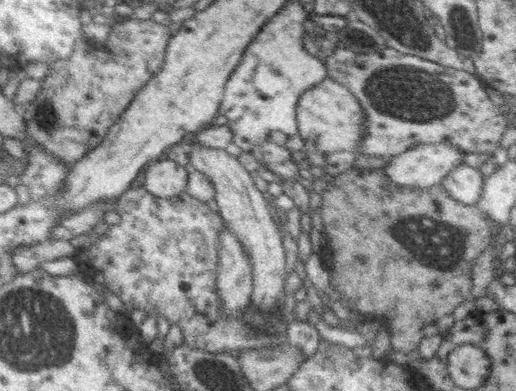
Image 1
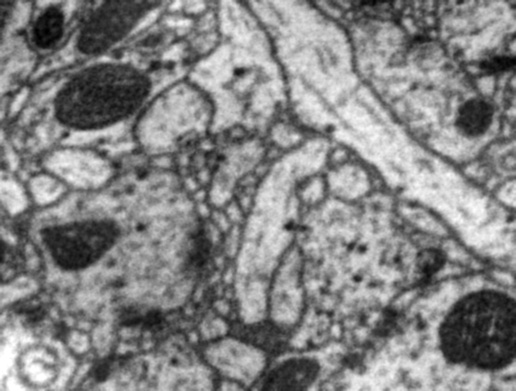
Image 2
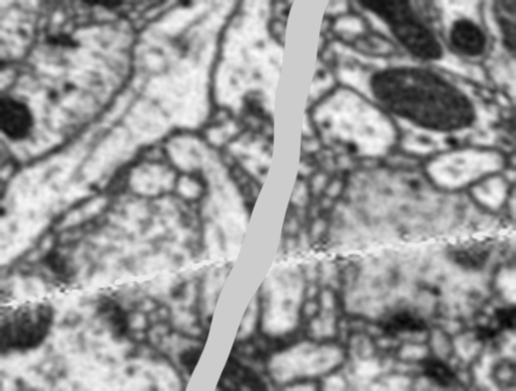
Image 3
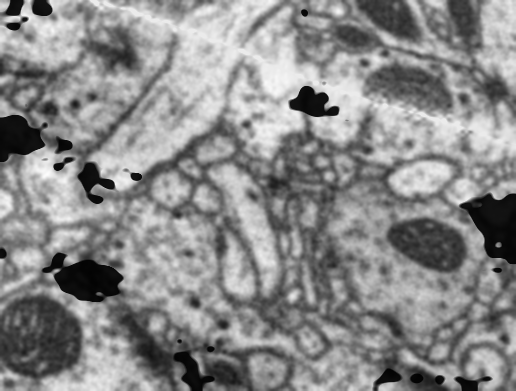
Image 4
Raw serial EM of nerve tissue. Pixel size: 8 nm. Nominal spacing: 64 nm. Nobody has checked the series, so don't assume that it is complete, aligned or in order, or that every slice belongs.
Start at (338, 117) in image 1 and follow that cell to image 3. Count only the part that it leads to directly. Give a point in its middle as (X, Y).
(349, 124)

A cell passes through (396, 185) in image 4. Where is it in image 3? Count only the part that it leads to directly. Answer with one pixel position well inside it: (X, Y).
(459, 168)

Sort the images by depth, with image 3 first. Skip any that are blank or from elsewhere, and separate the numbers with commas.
3, 2, 1, 4

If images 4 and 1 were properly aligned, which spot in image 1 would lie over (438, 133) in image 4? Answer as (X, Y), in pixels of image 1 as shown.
(429, 128)

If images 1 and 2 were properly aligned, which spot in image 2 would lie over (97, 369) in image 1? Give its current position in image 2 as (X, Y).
(417, 369)

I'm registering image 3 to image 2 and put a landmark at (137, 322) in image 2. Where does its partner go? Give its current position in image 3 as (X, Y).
(404, 329)

